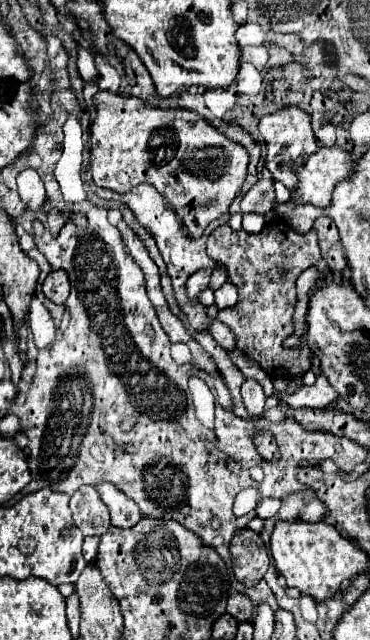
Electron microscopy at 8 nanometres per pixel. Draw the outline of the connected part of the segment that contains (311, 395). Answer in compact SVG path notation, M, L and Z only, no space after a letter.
M318 375L314 385L304 385L304 387L300 387L296 393L292 393L292 395L284 393L284 395L280 395L280 397L282 397L284 403L288 403L290 407L300 407L300 405L304 405L304 407L324 409L324 407L328 407L338 395L336 395L334 387L326 381L326 377Z

